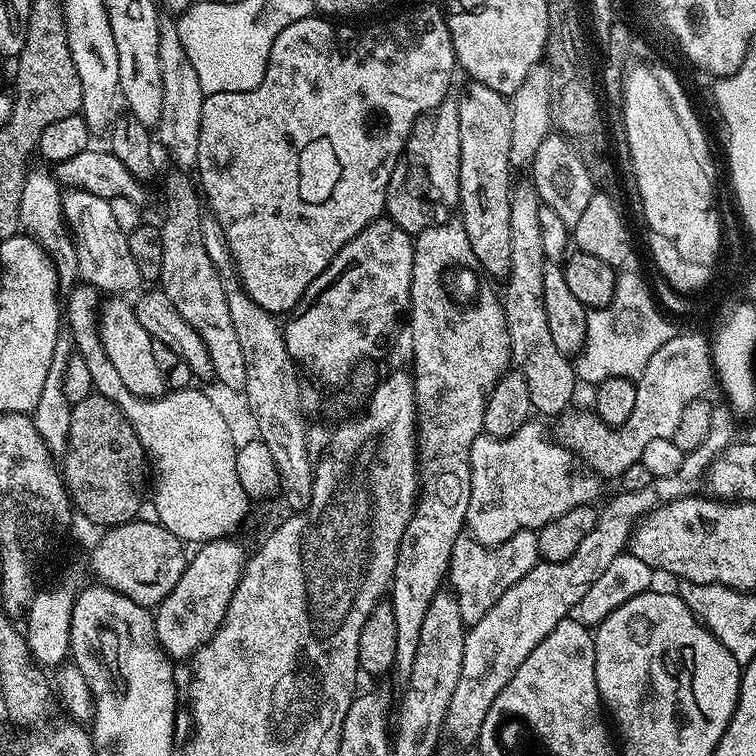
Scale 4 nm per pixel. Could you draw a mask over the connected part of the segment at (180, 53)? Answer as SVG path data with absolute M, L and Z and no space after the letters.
M164 18L160 21L158 34L158 62L162 66L162 114L158 131L158 144L168 148L168 152L177 160L184 170L195 169L198 158L198 134L202 122L202 102L205 93L198 82L198 74L194 74L194 66L190 66L190 58L186 58L186 50L182 46L182 38L176 29L177 21Z

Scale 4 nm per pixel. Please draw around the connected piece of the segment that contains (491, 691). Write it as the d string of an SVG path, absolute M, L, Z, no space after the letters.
M689 459L673 476L653 479L644 490L637 493L617 491L617 496L604 509L599 509L594 530L582 538L578 550L570 554L566 562L536 563L518 583L506 590L506 594L502 594L502 598L498 598L498 602L494 602L494 606L490 606L490 610L486 610L486 614L482 614L478 623L465 631L462 674L444 715L447 735L452 735L460 744L475 745L479 741L482 722L486 722L494 698L502 694L502 686L514 678L518 666L530 658L530 650L534 650L558 622L569 619L587 588L593 586L605 573L606 566L625 551L632 530L641 519L659 508L662 502L693 495L701 476L702 464L700 468L698 461Z

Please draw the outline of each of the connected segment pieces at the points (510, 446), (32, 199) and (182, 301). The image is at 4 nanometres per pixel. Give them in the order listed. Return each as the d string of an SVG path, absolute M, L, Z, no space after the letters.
M535 420L521 425L506 438L482 434L470 448L471 488L467 507L467 533L483 545L500 545L522 529L539 530L554 518L561 517L572 508L594 502L600 492L601 479L595 473L577 468L571 452Z
M33 167L28 171L19 207L19 226L25 235L40 243L47 251L56 268L59 291L66 294L75 287L79 279L77 252L63 218L61 185L57 183L55 175L49 169L46 170Z
M175 170L164 184L164 196L168 199L168 213L164 225L158 231L162 242L162 270L159 287L174 302L178 314L198 330L208 351L215 379L231 388L243 389L246 380L246 362L238 334L234 334L234 322L230 322L230 306L226 306L224 279L218 274L210 254L206 254L206 242L200 216L202 196L191 175Z

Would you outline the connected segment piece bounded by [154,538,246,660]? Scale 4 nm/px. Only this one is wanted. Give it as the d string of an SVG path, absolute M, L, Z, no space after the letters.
M221 538L219 540L205 543L202 549L193 559L185 565L182 578L175 584L174 590L157 606L154 612L154 622L156 639L160 646L171 659L187 659L191 657L197 649L208 643L220 624L223 622L226 610L229 608L230 598L237 588L241 574L246 563L246 551L235 541L234 538Z

